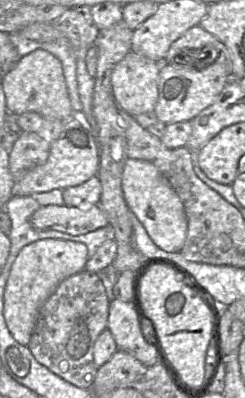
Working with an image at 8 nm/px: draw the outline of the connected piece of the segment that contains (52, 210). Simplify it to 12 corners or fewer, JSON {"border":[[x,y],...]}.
{"border":[[99,204],[46,205],[30,223],[37,230],[78,236],[109,225]]}

